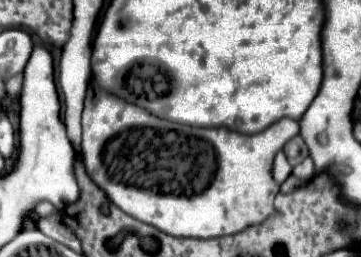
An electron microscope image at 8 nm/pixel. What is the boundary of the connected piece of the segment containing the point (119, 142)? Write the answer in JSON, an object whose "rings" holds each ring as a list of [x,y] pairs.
{"rings":[[[90,83],[90,89],[86,93],[86,101],[84,101],[84,113],[82,113],[82,161],[86,167],[86,173],[90,175],[90,179],[106,191],[106,195],[110,197],[110,201],[120,207],[124,213],[132,215],[138,221],[144,221],[168,235],[174,237],[196,237],[196,239],[210,239],[210,237],[222,237],[222,235],[232,235],[242,231],[248,225],[256,225],[262,223],[272,211],[274,211],[274,197],[280,191],[280,185],[272,179],[272,161],[278,149],[282,149],[292,137],[298,135],[298,123],[294,119],[280,119],[278,123],[272,123],[268,129],[264,129],[262,133],[254,133],[254,135],[244,135],[238,131],[230,131],[224,127],[216,127],[216,129],[200,129],[200,127],[186,127],[180,123],[170,123],[166,119],[158,119],[154,115],[150,115],[148,111],[144,111],[142,107],[134,107],[132,103],[126,103],[122,99],[116,99],[114,95],[108,95],[106,91],[98,89],[96,83]]]}

